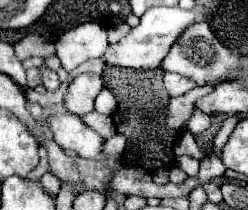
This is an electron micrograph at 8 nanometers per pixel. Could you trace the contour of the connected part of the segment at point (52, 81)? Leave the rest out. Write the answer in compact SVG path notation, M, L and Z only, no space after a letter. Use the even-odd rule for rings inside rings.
M41 68L43 70L43 86L47 88L47 90L57 90L59 86L61 86L61 82L59 82L59 78L57 78L57 74L53 72L53 70L49 70L49 68Z

